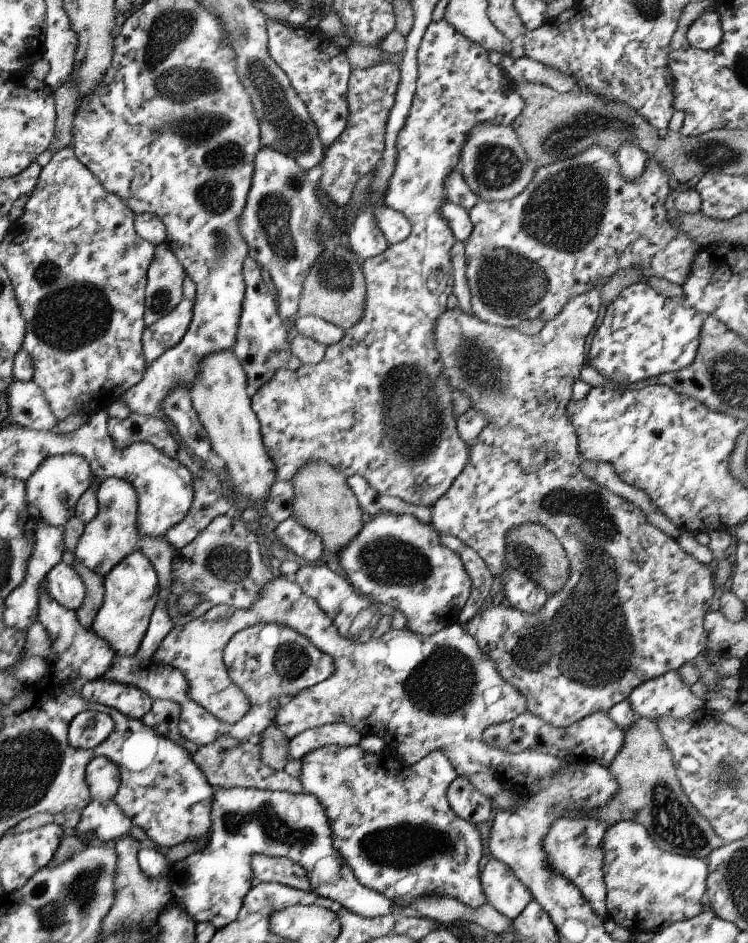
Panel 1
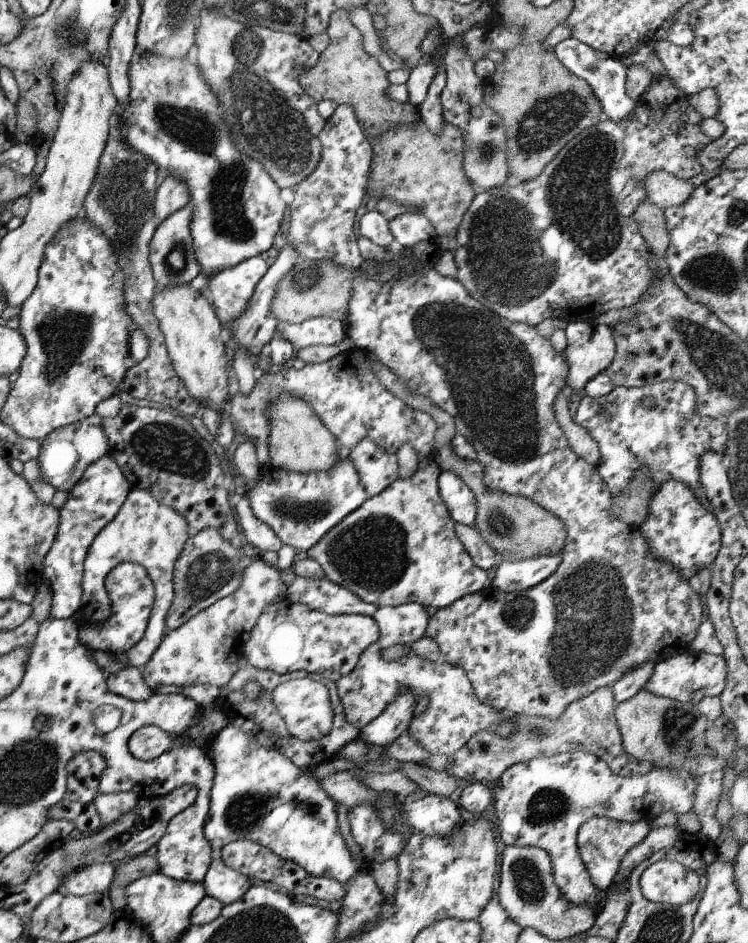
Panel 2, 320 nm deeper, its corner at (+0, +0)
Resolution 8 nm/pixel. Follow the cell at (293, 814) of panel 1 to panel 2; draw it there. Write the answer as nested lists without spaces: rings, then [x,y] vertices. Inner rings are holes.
[[[230,722],[214,738],[209,753],[215,766],[215,781],[211,789],[210,815],[204,828],[204,835],[212,846],[210,871],[203,881],[207,895],[216,898],[223,906],[236,903],[236,900],[245,896],[252,882],[245,875],[229,868],[222,856],[223,848],[239,839],[260,843],[276,855],[287,857],[289,861],[298,864],[307,874],[326,876],[345,887],[356,878],[356,872],[365,870],[364,865],[352,858],[342,834],[338,832],[337,805],[311,773],[305,773],[279,751],[260,744],[252,732],[244,732]]]

